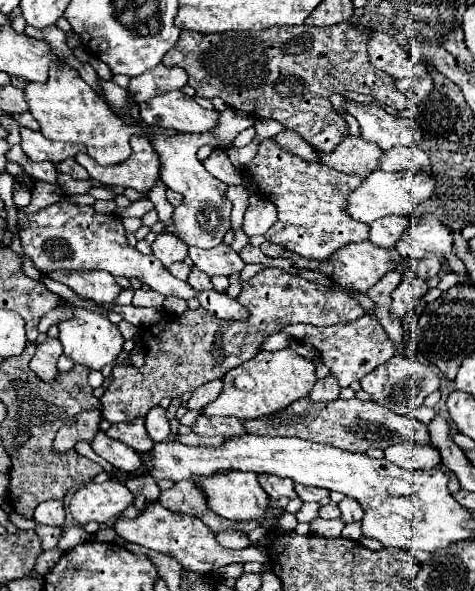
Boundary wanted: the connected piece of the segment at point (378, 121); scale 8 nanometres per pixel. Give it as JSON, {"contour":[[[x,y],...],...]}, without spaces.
{"contour":[[[355,101],[343,103],[345,111],[359,121],[361,135],[373,141],[383,151],[395,145],[417,145],[421,141],[419,129],[407,117],[395,117],[377,105],[363,105]]]}

